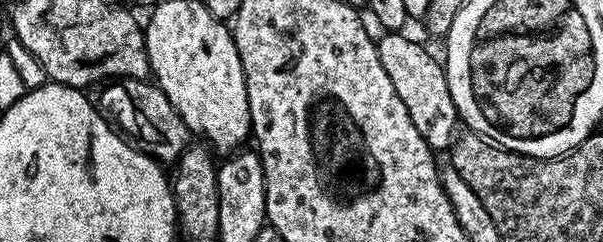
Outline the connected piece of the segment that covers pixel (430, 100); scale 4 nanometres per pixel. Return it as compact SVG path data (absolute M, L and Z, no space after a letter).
M383 33L380 36L377 39L377 46L381 57L381 69L385 69L385 73L389 73L389 81L393 81L393 89L397 93L397 97L401 97L405 109L409 109L409 117L413 121L413 125L417 125L417 133L421 133L421 137L425 137L425 141L430 145L432 152L446 152L457 134L455 123L458 124L460 118L459 110L453 105L453 97L449 93L444 64L440 60L438 63L417 40L406 39L406 34Z

